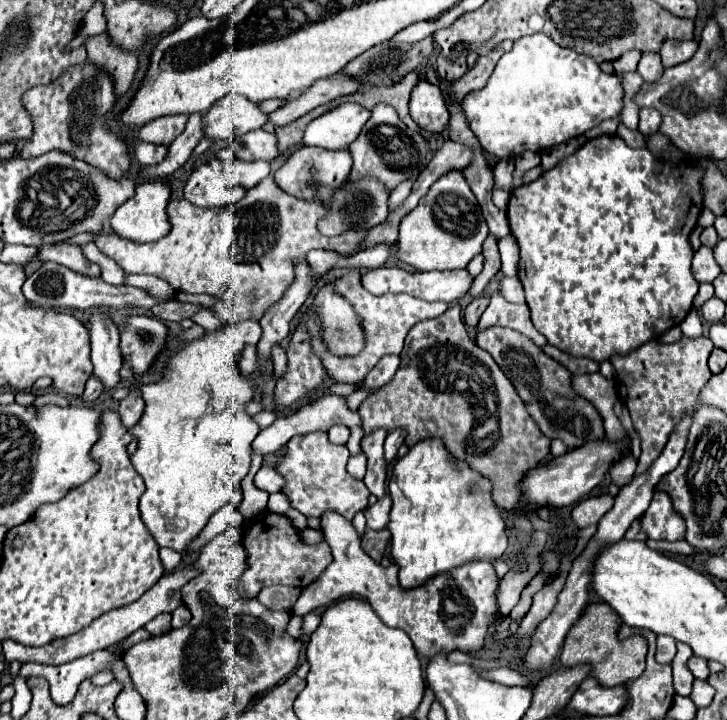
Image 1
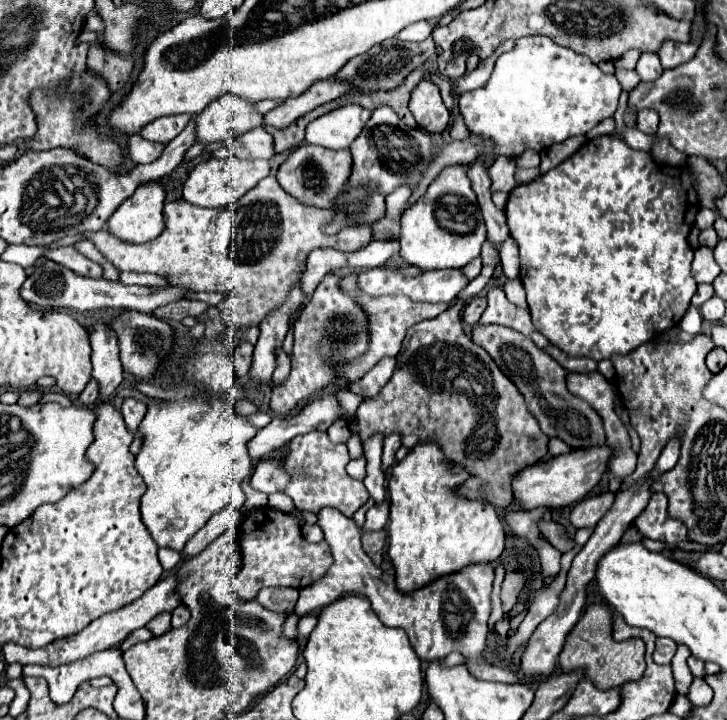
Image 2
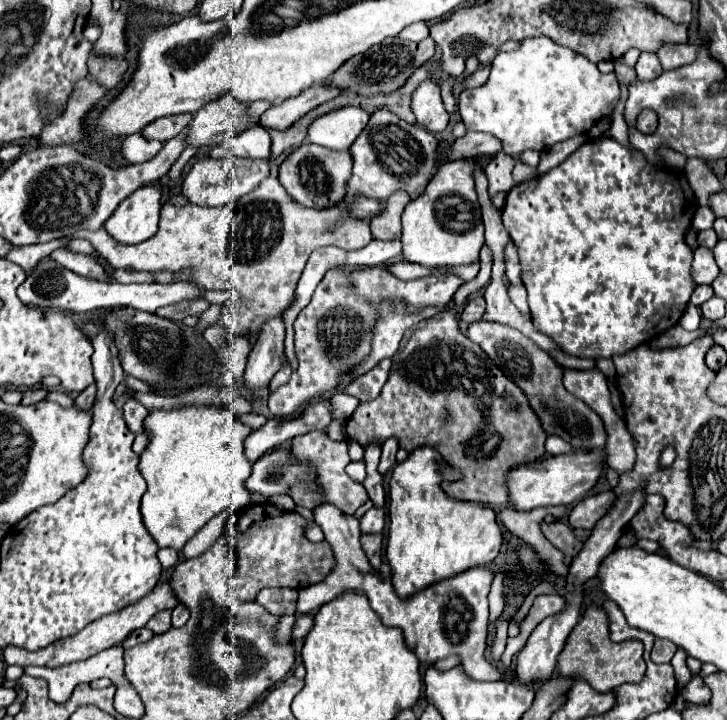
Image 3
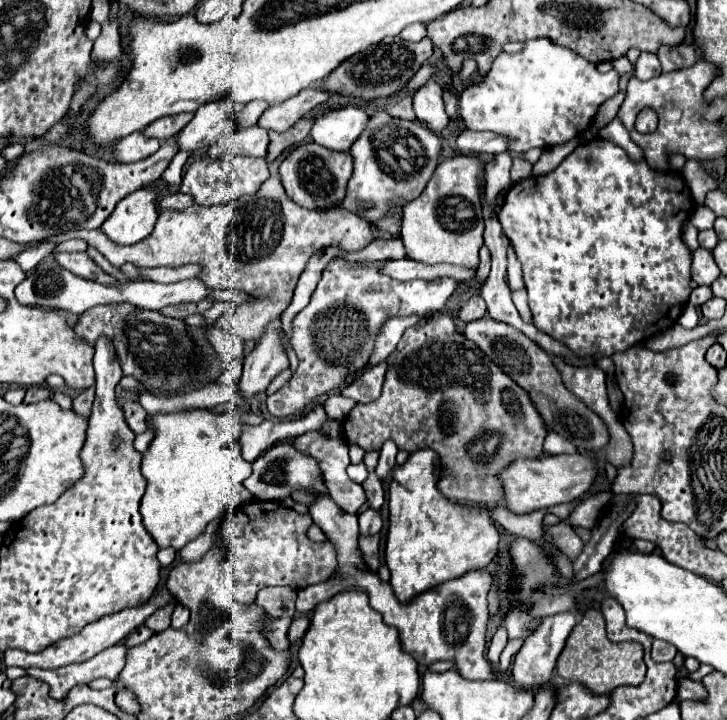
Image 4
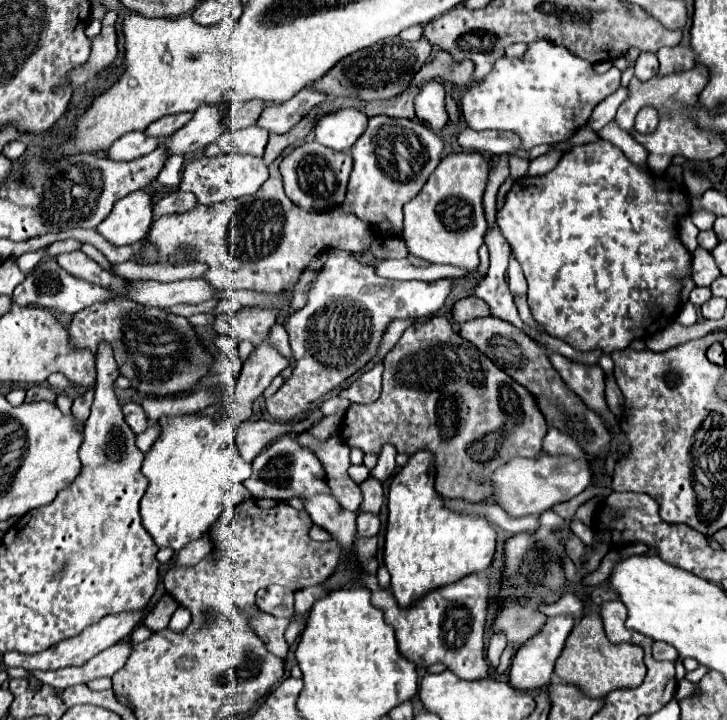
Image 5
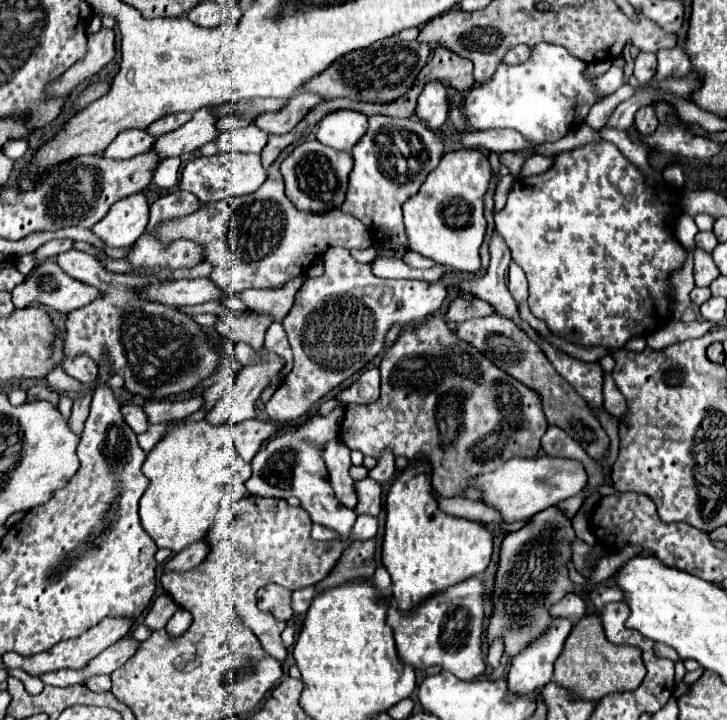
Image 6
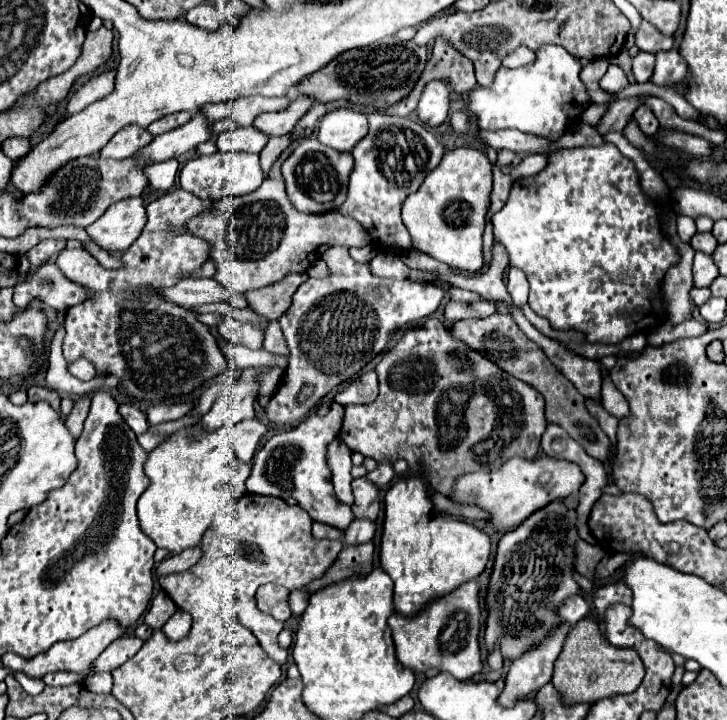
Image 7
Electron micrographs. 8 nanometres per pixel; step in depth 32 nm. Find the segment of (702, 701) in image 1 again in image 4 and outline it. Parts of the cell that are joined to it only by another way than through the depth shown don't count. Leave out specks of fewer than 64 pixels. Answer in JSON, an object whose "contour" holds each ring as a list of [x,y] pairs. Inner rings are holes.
{"contour":[[[682,678],[678,682],[678,700],[702,700],[706,696],[706,690],[700,682],[694,682],[690,678]]]}

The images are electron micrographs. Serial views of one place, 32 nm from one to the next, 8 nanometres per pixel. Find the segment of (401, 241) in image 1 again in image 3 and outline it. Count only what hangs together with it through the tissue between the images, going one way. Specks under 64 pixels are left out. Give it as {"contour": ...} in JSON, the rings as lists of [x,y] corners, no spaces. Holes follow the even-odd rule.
{"contour":[[[462,160],[442,164],[436,170],[436,176],[428,182],[426,190],[406,204],[400,238],[404,260],[424,266],[458,266],[478,262],[478,252],[484,246],[484,224],[472,180],[476,164],[478,160],[472,160],[472,164],[464,164]]]}

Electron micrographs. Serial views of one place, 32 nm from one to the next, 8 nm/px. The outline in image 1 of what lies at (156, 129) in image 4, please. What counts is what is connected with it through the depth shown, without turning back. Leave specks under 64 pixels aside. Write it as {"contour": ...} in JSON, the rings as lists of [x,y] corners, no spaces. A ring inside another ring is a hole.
{"contour":[[[162,116],[144,124],[138,130],[138,138],[144,142],[168,146],[178,134],[182,134],[186,122],[188,122],[188,116]]]}

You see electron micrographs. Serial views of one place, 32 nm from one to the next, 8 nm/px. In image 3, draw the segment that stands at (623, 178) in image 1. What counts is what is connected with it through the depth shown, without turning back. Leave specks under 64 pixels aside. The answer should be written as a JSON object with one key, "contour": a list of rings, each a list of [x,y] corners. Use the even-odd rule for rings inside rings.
{"contour":[[[612,138],[588,140],[576,152],[572,152],[572,156],[568,156],[568,160],[564,160],[558,168],[554,168],[542,176],[536,176],[532,180],[516,184],[506,196],[506,204],[502,208],[502,224],[504,224],[510,240],[518,248],[518,258],[522,264],[522,282],[528,290],[528,304],[532,310],[534,326],[540,332],[544,332],[546,336],[550,336],[556,344],[560,344],[564,348],[564,352],[578,356],[578,358],[594,358],[594,360],[610,358],[614,354],[624,354],[628,350],[640,346],[642,342],[652,340],[652,338],[660,336],[662,332],[666,332],[668,328],[676,326],[688,300],[690,300],[690,294],[694,290],[694,282],[690,276],[692,250],[684,242],[684,234],[692,222],[696,208],[698,208],[698,204],[694,198],[694,192],[688,186],[688,180],[682,170],[672,170],[672,168],[664,170],[664,168],[650,166],[642,152],[632,154],[628,148],[624,148],[622,144],[618,144]]]}

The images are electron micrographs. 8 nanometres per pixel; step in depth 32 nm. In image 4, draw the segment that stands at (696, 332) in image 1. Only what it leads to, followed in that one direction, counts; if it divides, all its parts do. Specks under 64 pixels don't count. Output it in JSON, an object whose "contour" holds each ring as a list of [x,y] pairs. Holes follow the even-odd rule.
{"contour":[[[688,302],[688,304],[684,306],[684,312],[680,314],[678,324],[680,324],[680,326],[684,326],[684,328],[694,328],[694,326],[698,324],[698,312],[696,312],[694,304],[690,304],[690,302]]]}

